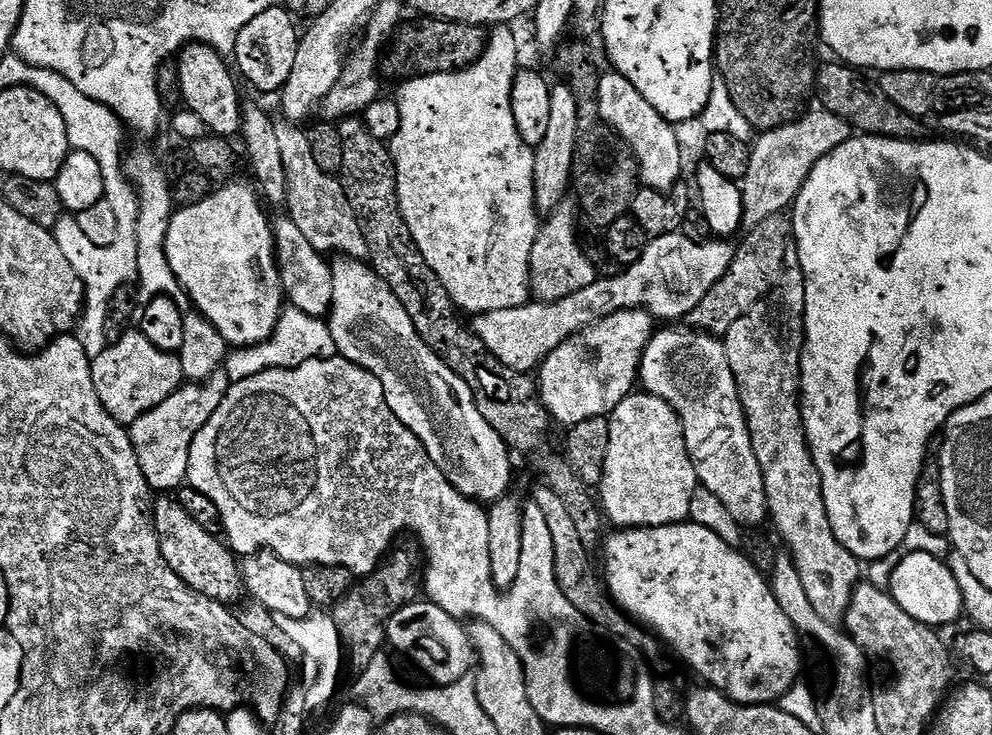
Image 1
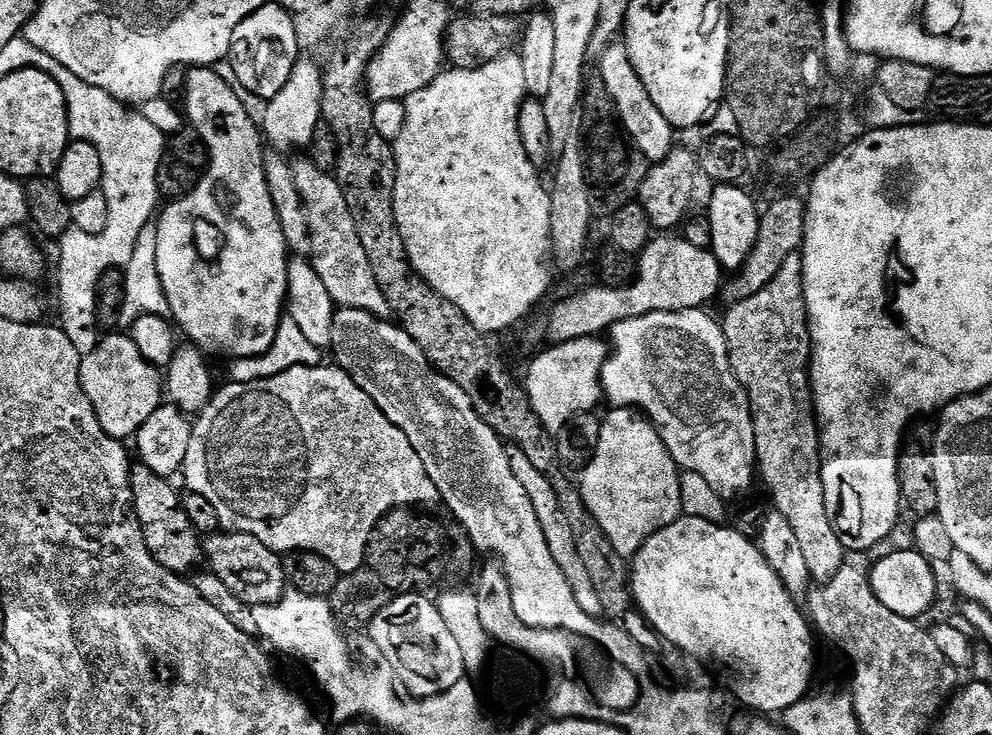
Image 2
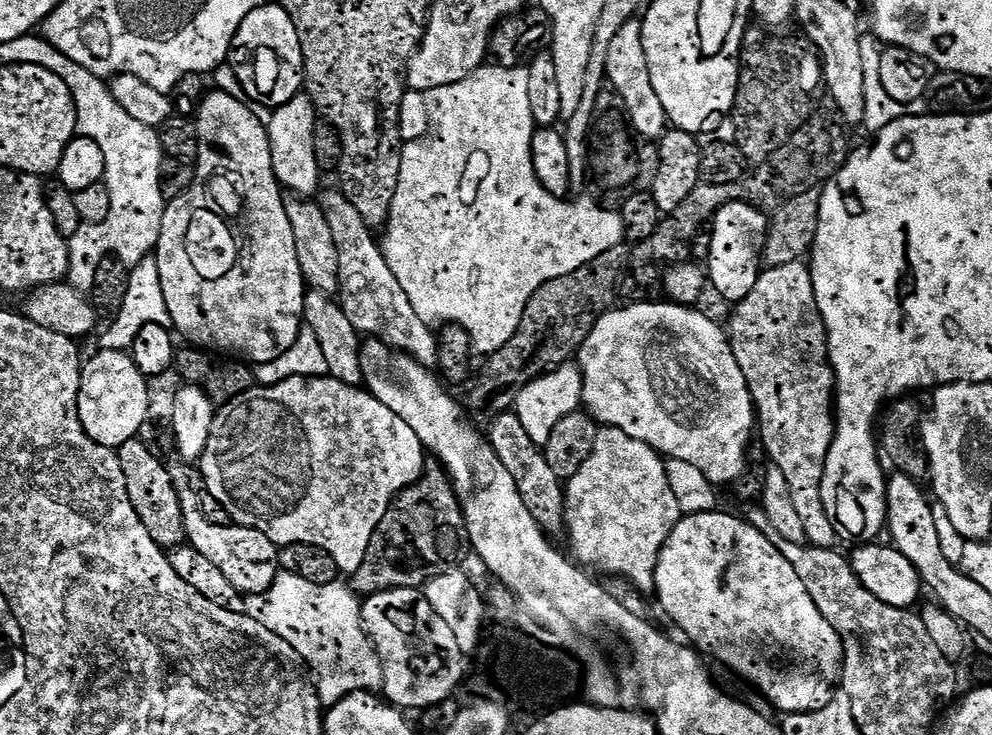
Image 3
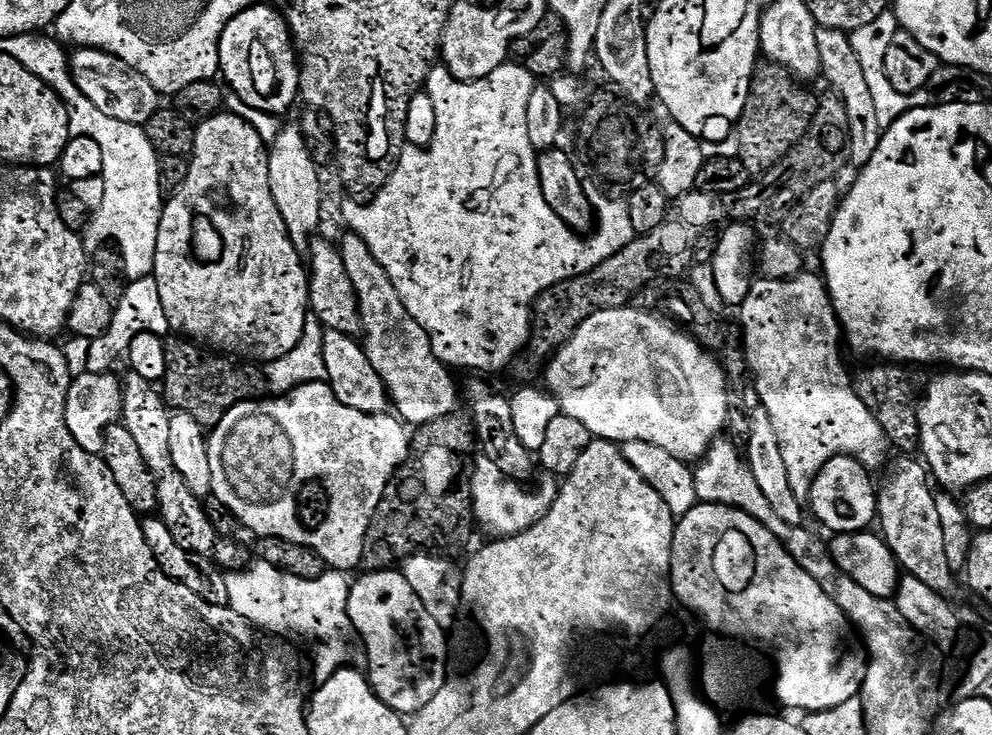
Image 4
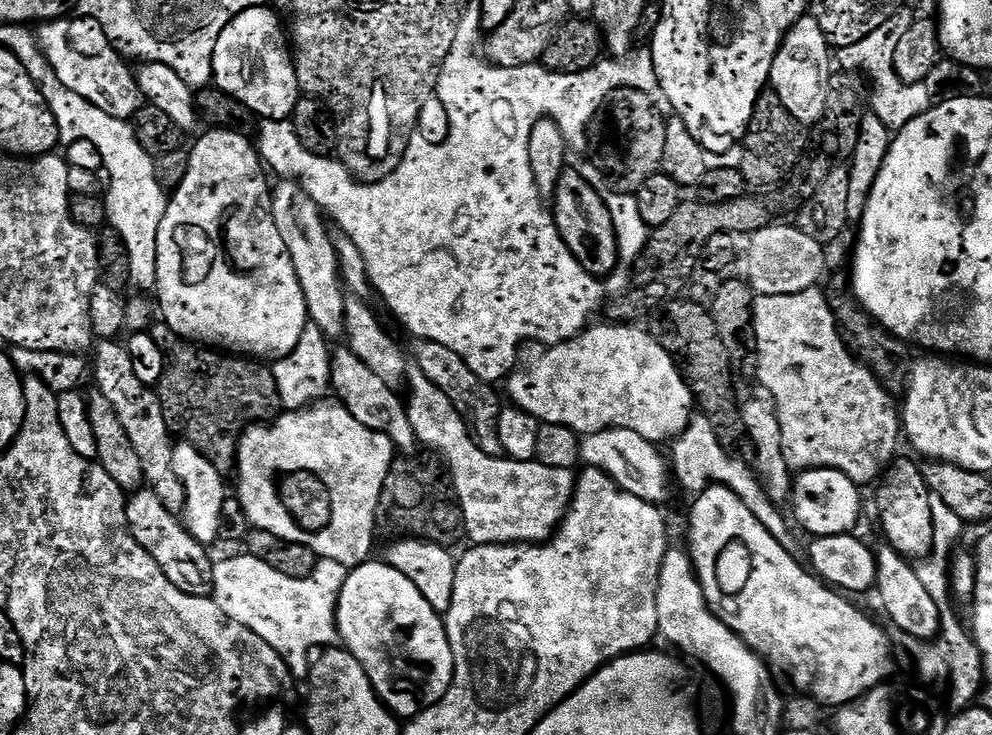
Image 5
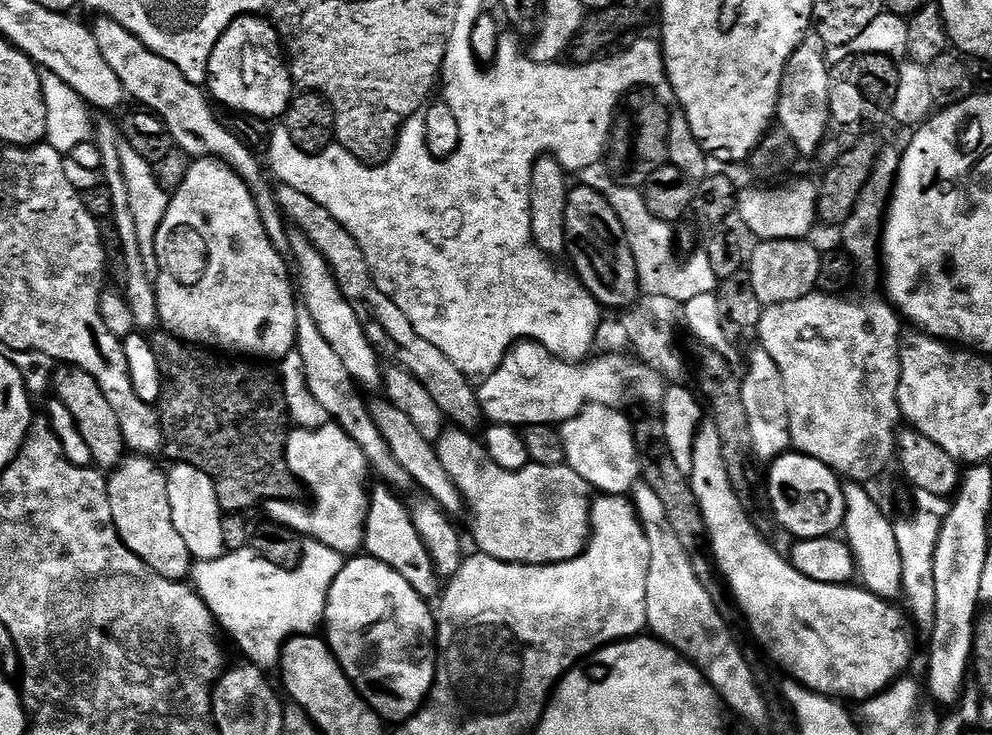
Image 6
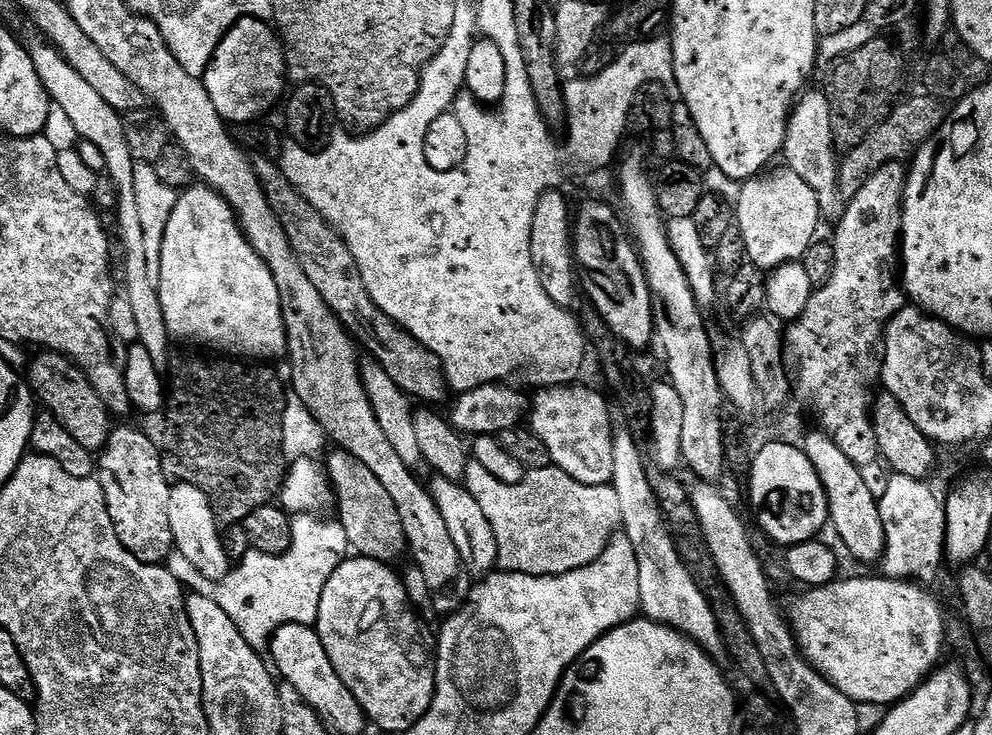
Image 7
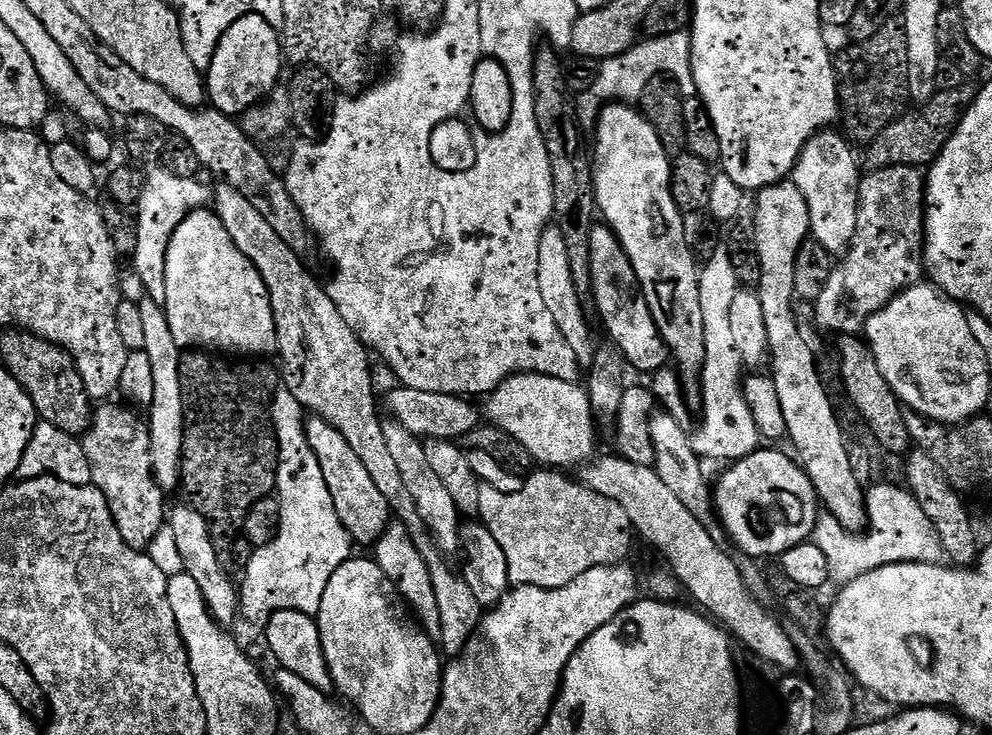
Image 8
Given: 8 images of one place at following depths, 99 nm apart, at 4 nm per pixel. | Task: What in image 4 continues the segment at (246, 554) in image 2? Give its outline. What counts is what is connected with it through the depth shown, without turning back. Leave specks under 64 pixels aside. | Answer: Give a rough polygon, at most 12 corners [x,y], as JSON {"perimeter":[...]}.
{"perimeter":[[123,377],[122,422],[158,486],[182,550],[237,567],[170,458],[170,411],[146,378]]}

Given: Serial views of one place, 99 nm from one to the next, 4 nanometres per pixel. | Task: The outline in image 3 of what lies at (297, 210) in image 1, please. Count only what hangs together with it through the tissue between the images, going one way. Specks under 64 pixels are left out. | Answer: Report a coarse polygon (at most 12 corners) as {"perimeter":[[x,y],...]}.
{"perimeter":[[343,191],[318,203],[350,326],[438,364],[437,335]]}

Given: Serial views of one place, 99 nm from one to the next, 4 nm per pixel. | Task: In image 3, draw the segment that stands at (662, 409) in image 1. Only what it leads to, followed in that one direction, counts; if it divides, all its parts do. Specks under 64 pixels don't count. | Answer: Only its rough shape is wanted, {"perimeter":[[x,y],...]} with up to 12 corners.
{"perimeter":[[601,427],[564,488],[571,555],[655,589],[665,457]]}

